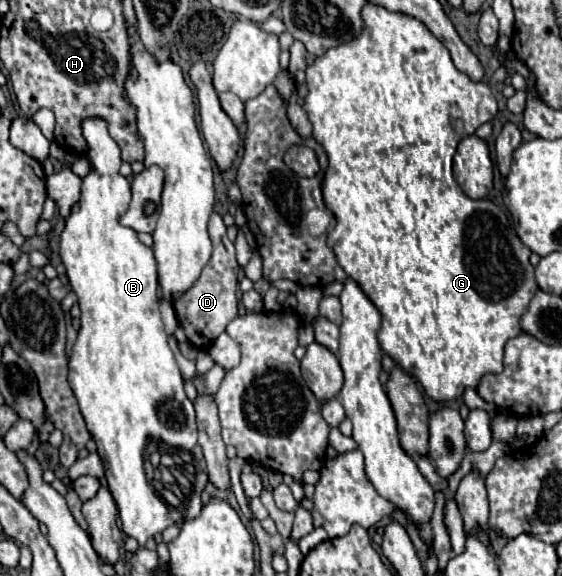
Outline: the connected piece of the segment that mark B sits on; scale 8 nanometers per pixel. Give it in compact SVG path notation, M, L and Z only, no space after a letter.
M85 119L81 127L83 137L89 145L85 157L91 163L91 173L83 179L79 211L71 213L71 217L67 219L59 243L59 255L67 269L67 279L71 283L71 289L77 293L81 307L81 329L69 359L69 383L79 403L87 431L97 443L97 453L105 465L105 479L119 509L121 531L127 537L137 539L139 547L145 547L147 539L161 535L169 525L183 519L177 509L169 509L169 505L165 505L165 501L157 497L153 485L149 485L145 477L143 453L147 443L151 439L157 439L171 447L187 449L195 457L197 471L201 471L201 491L205 489L209 477L201 447L197 443L195 409L183 391L183 377L179 373L175 355L167 343L167 333L163 329L163 321L159 315L159 283L153 249L145 247L137 239L137 233L133 229L123 227L119 223L123 213L129 209L131 201L129 181L123 175L119 175L121 149L109 137L105 121Z

